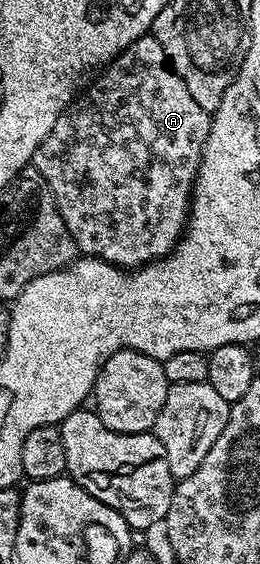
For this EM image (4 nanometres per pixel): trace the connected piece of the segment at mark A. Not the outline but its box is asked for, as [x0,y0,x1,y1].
[32,34,211,270]

